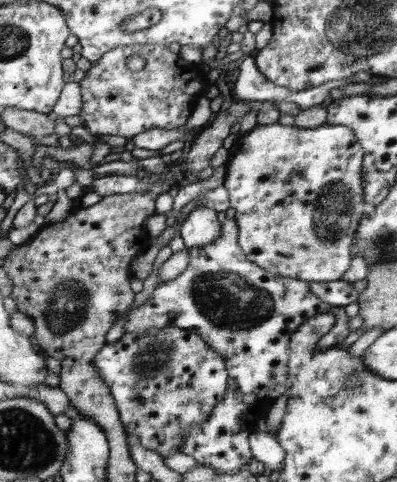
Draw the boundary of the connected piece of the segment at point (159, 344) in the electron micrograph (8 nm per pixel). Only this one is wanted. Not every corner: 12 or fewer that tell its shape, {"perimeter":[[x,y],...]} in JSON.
{"perimeter":[[172,326],[92,365],[127,437],[162,457],[224,399],[226,363]]}

